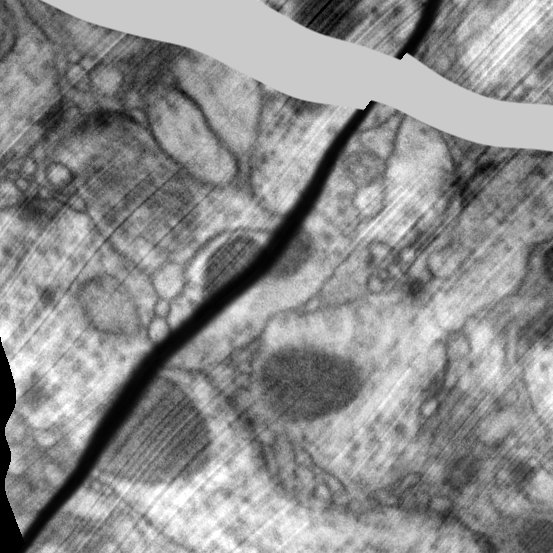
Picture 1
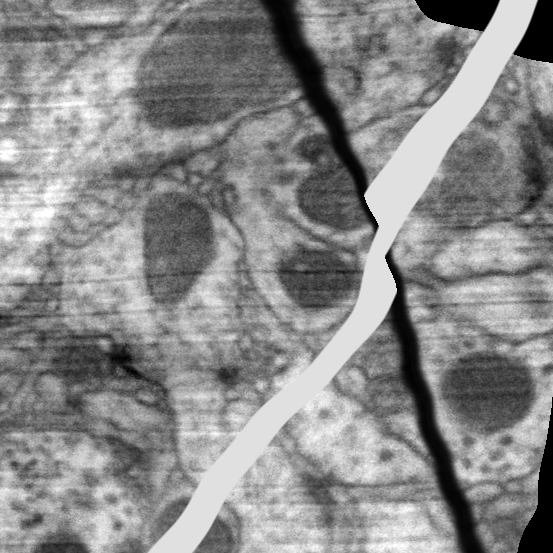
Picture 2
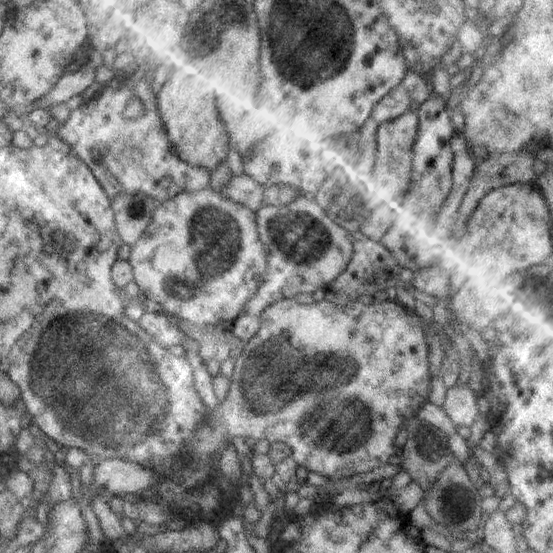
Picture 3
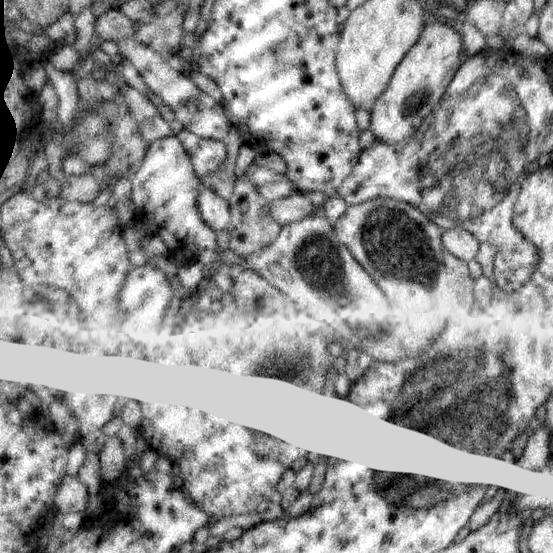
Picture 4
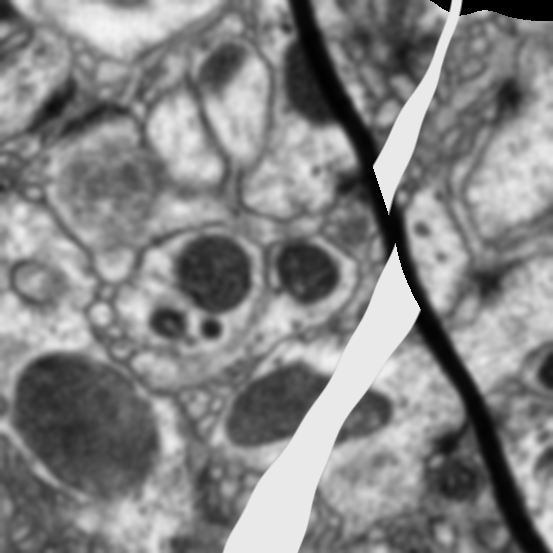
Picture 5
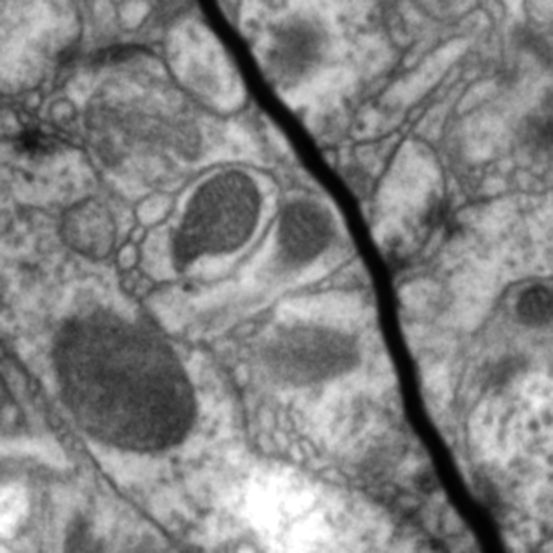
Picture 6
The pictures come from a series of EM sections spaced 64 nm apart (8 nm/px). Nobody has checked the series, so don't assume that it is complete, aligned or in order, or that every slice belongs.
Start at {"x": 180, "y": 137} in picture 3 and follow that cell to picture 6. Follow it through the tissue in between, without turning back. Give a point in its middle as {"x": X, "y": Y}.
{"x": 194, "y": 56}

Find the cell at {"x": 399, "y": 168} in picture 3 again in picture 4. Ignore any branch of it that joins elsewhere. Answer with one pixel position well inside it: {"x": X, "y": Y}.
{"x": 208, "y": 156}

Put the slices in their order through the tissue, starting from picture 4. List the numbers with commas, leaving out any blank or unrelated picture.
4, 6, 1, 2, 5, 3

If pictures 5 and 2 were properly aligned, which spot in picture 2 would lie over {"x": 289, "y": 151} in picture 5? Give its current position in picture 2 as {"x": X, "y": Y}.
{"x": 424, "y": 336}

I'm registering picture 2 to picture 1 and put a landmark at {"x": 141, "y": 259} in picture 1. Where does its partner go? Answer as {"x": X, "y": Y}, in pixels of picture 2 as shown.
{"x": 359, "y": 133}

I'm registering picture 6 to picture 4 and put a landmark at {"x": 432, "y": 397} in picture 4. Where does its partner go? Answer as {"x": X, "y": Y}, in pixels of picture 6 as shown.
{"x": 146, "y": 376}

